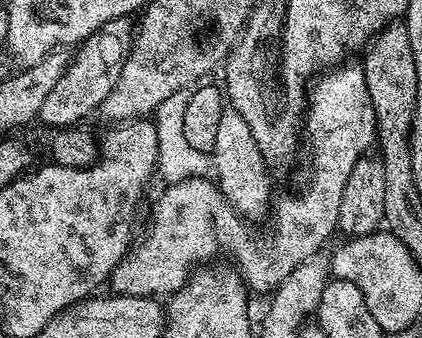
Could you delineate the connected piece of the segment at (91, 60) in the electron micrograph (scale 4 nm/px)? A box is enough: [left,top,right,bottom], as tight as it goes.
[38,17,135,127]

